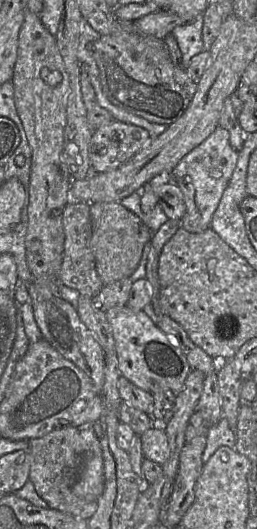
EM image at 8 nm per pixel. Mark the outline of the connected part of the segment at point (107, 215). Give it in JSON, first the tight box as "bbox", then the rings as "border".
{"bbox":[90,202,152,285],"border":[[[116,202],[90,204],[90,218],[91,248],[100,279],[105,285],[129,278],[139,265],[144,246],[151,241],[152,231],[138,216]]]}

